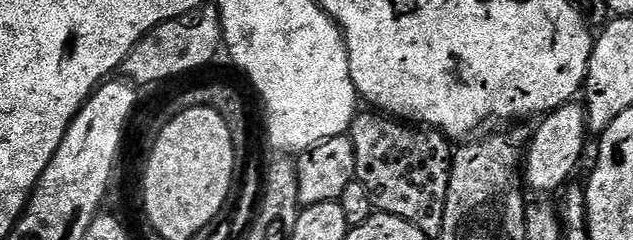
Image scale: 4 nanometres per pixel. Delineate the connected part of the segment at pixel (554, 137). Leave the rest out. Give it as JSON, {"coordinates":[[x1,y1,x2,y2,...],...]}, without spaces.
{"coordinates":[[572,102,555,112,547,113,538,124,539,129,536,130,535,137,530,137,529,147,525,152,525,184,528,189,543,192,539,194,558,193,568,183,566,180,574,174,575,167,583,156,583,147,589,139,587,114,582,103]]}

